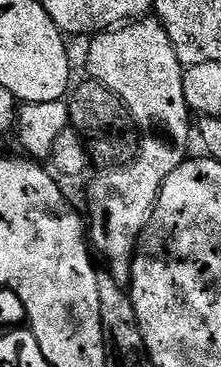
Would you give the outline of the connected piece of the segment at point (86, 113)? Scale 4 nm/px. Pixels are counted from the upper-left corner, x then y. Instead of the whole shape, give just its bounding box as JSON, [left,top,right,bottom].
[68,82,140,169]

